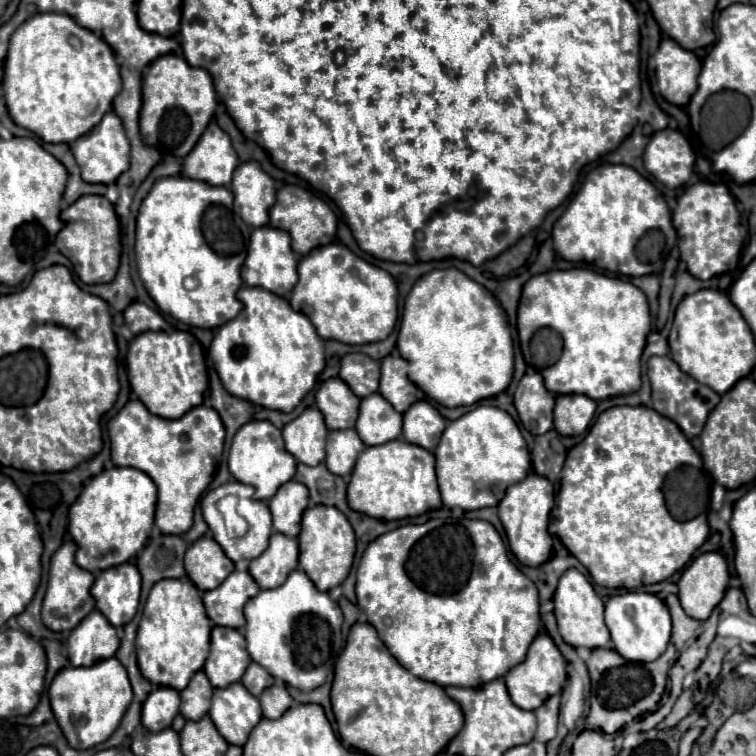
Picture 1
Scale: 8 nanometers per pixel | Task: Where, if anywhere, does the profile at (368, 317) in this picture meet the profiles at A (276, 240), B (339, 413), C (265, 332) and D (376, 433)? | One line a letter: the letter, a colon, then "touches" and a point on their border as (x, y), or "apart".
A: touches (297, 277)
B: apart
C: touches (306, 316)
D: apart

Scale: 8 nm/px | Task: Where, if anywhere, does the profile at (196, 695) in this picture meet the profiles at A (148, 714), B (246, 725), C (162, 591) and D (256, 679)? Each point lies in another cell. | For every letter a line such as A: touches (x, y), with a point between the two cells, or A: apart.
A: touches (180, 702)
B: touches (210, 700)
C: touches (190, 679)
D: apart

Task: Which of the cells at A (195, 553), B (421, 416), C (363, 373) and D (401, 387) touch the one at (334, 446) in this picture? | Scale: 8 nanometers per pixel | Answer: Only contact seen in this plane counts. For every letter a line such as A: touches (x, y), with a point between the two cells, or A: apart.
A: apart
B: apart
C: apart
D: apart

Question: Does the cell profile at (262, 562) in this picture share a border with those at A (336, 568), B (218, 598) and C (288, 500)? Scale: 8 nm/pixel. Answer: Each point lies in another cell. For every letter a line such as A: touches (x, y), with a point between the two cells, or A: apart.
A: touches (298, 552)
B: touches (253, 578)
C: touches (285, 534)

